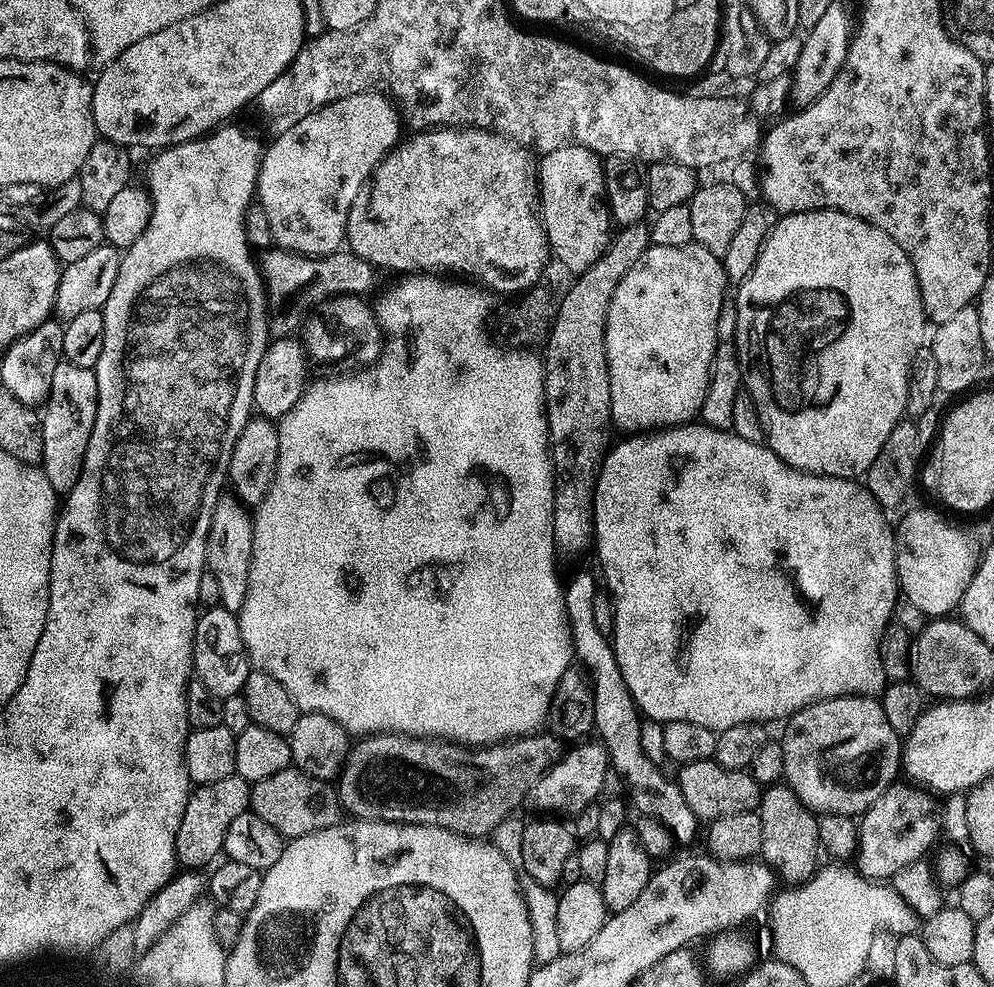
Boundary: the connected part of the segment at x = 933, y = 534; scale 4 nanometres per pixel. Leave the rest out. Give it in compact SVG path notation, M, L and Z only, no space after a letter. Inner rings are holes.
M912 508L894 528L896 583L925 618L944 618L959 609L978 563L976 544L956 524L943 520L932 508Z

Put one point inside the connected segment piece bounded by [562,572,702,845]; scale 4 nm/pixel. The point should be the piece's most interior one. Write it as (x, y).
(618, 721)

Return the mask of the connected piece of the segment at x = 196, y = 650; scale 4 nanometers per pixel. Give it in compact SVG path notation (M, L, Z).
M205 607L196 617L192 666L195 679L200 680L211 692L222 698L239 696L250 671L248 651L242 642L242 630L237 613L225 608Z

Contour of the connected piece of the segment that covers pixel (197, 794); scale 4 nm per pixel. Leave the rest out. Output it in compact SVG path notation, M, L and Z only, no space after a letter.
M235 774L218 782L193 787L189 791L186 810L182 814L176 835L177 865L184 870L207 869L217 859L215 856L219 857L223 853L226 830L230 830L238 814L249 811L251 803L252 790L248 781Z

